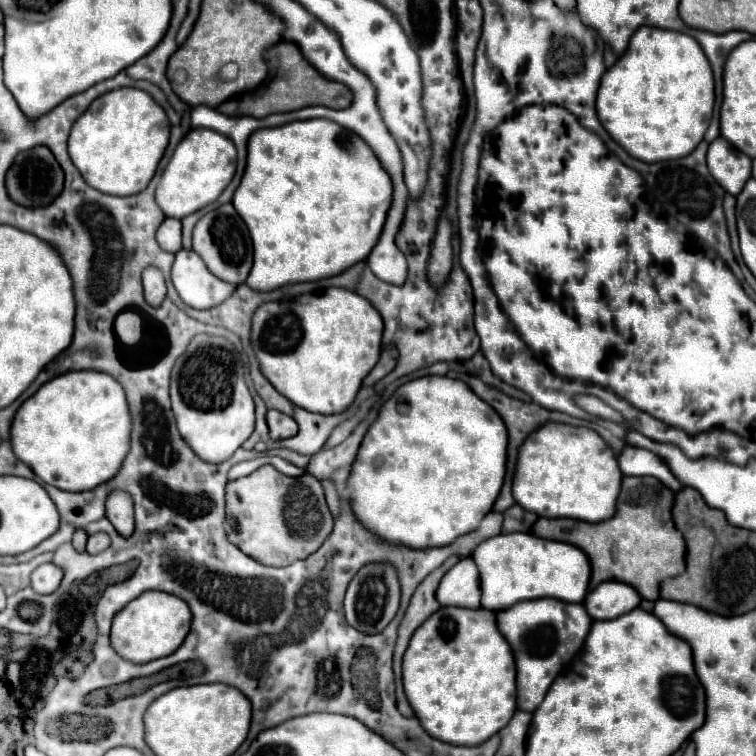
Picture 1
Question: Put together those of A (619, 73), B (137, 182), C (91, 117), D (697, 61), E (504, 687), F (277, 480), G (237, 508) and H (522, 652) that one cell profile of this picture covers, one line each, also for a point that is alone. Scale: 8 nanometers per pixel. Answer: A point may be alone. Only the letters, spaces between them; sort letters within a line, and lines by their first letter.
A D
B C
E
F G
H

